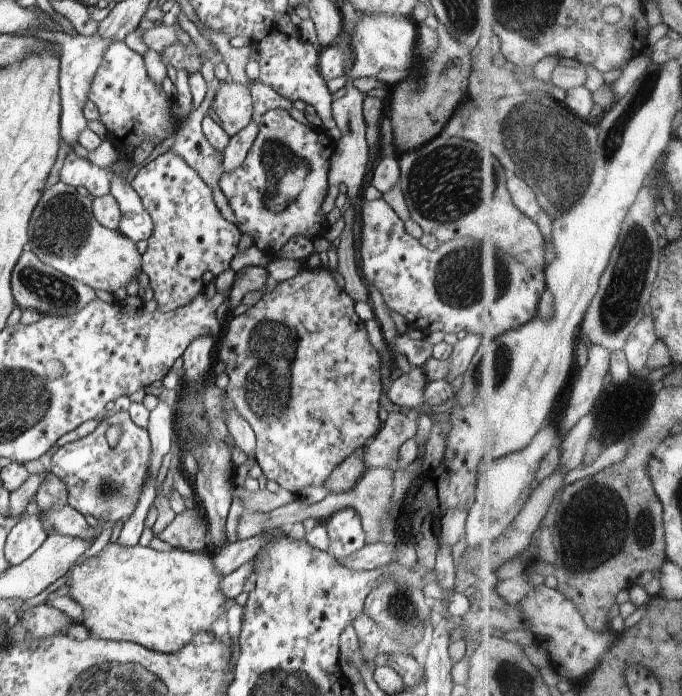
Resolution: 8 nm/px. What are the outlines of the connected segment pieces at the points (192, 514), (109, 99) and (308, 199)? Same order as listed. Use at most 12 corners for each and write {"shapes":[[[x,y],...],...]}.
{"shapes":[[[194,508],[157,537],[190,552],[211,549],[208,524]],[[125,42],[104,52],[88,98],[138,148],[167,138],[176,100]],[[270,109],[219,182],[267,255],[328,228],[336,141]]]}

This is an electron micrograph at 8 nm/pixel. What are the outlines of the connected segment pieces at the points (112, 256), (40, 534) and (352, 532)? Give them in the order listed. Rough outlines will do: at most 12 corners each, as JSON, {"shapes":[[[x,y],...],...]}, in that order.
{"shapes":[[[62,181],[28,225],[40,262],[114,293],[142,254]],[[36,496],[10,527],[10,565],[28,560],[47,537]],[[342,508],[324,521],[338,561],[366,544],[359,514]]]}

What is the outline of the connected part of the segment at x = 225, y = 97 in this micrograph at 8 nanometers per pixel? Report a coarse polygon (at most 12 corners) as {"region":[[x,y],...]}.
{"region":[[220,81],[211,106],[234,137],[250,124],[248,86]]}

